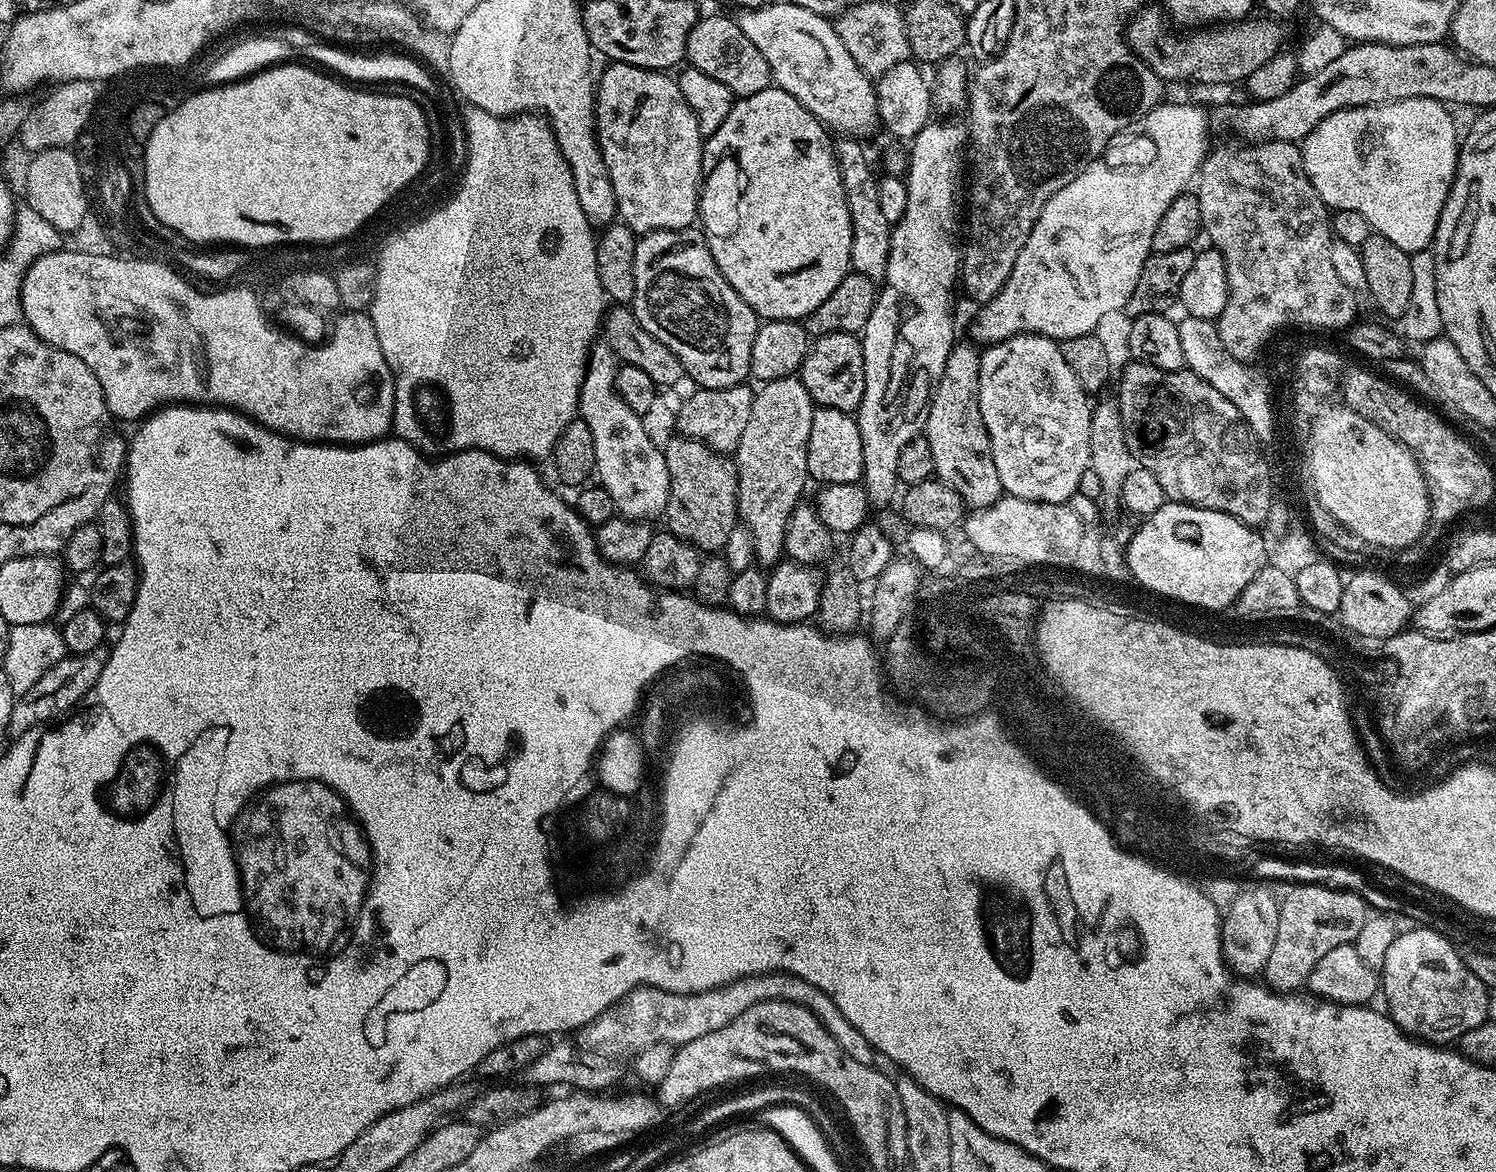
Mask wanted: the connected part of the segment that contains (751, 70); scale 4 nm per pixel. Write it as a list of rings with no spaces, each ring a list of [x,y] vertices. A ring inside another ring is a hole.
[[[704,16],[696,21],[694,30],[690,30],[690,38],[684,51],[687,63],[691,67],[702,70],[702,74],[710,74],[717,82],[722,82],[732,91],[733,97],[749,96],[766,90],[772,84],[772,71],[758,51],[758,46],[742,34],[735,19],[728,16]]]

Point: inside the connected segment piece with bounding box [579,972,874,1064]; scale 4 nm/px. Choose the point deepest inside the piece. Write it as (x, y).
(646, 1016)

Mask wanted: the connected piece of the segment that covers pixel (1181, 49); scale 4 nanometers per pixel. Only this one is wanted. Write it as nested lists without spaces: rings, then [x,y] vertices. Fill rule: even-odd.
[[[1148,4],[1129,21],[1126,35],[1135,55],[1142,58],[1161,80],[1170,84],[1200,82],[1222,86],[1247,81],[1250,74],[1283,49],[1283,23],[1276,18],[1261,17],[1192,28],[1180,31],[1186,32],[1182,34],[1168,29],[1165,23],[1168,18],[1161,7]]]

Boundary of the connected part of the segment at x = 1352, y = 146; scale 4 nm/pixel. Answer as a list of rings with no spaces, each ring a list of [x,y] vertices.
[[[1406,98],[1393,104],[1371,104],[1365,108],[1343,108],[1330,114],[1330,118],[1322,118],[1322,122],[1318,122],[1318,126],[1314,126],[1314,130],[1310,130],[1308,137],[1300,144],[1304,169],[1314,190],[1318,190],[1318,198],[1322,198],[1322,202],[1327,204],[1329,209],[1337,212],[1358,210],[1358,214],[1362,214],[1362,218],[1366,218],[1366,222],[1370,222],[1375,235],[1390,238],[1390,242],[1394,242],[1394,246],[1398,246],[1403,252],[1411,254],[1425,251],[1435,241],[1438,218],[1442,214],[1442,206],[1446,202],[1448,192],[1452,188],[1452,179],[1456,177],[1458,132],[1456,136],[1456,124],[1448,112],[1451,111],[1439,100]]]

